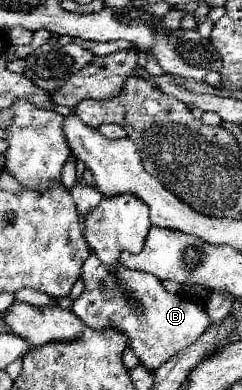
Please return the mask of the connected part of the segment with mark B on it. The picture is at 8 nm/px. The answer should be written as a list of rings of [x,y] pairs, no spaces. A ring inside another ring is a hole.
[[[90,254],[84,260],[80,278],[84,282],[84,292],[74,300],[72,312],[86,326],[110,326],[126,332],[134,354],[148,370],[156,370],[178,350],[196,342],[196,338],[210,326],[210,316],[202,300],[192,298],[186,292],[168,292],[158,278],[152,278],[152,274],[128,270],[124,266],[112,274],[112,270],[108,270],[108,266],[104,266],[96,254]]]

